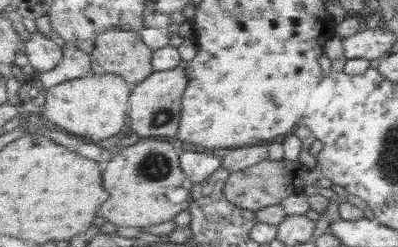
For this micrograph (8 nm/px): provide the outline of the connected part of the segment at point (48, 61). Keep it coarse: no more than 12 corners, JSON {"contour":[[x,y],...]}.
{"contour":[[30,35],[25,53],[37,74],[65,58],[52,36]]}

